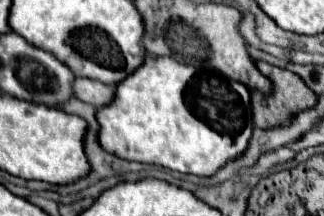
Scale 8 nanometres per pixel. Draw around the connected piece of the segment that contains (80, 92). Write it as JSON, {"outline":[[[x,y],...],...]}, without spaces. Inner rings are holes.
{"outline":[[[77,77],[73,81],[73,93],[77,99],[91,103],[95,107],[103,107],[113,99],[113,87],[85,77]]]}

